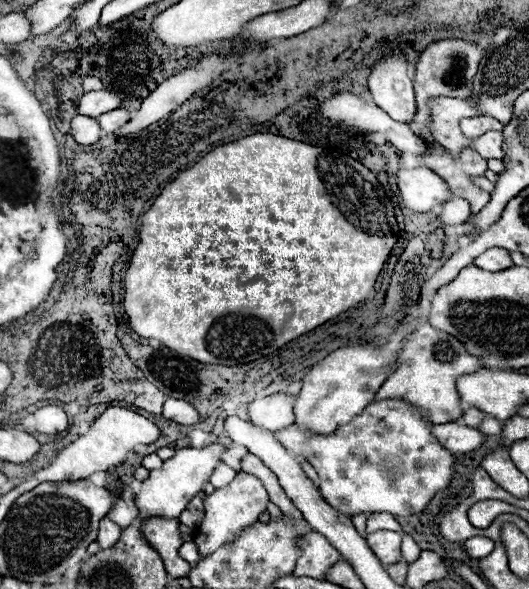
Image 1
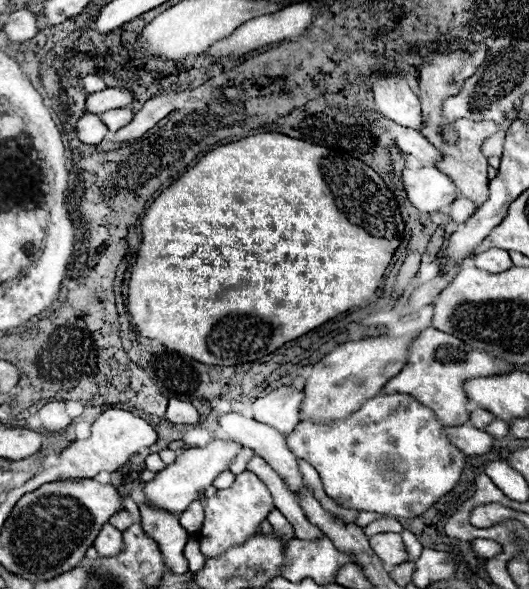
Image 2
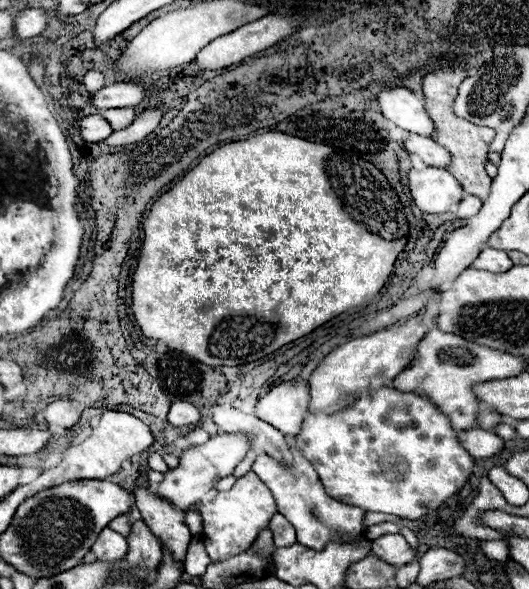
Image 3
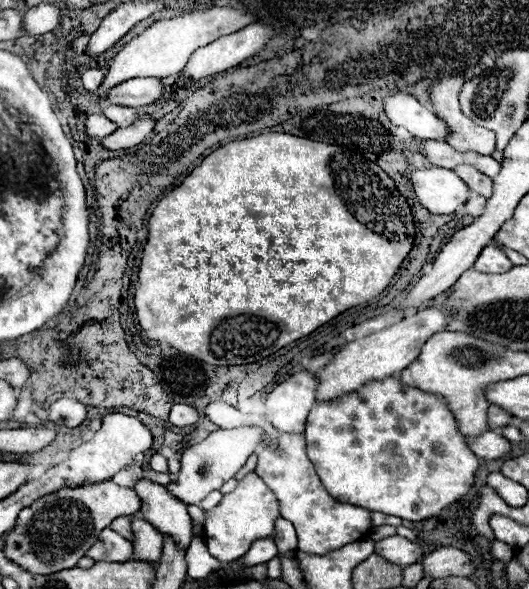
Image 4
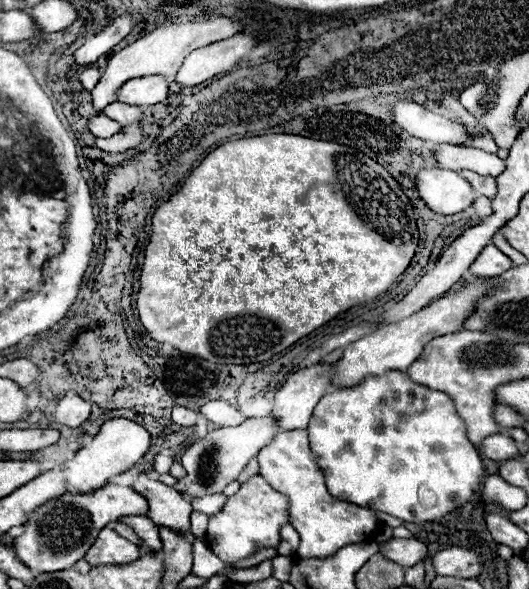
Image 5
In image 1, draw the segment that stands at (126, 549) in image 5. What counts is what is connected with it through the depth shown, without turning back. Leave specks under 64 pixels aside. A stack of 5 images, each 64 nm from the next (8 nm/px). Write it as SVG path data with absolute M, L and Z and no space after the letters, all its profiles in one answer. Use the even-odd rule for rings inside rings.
M104 518L100 522L100 532L98 532L98 544L102 550L108 550L108 548L114 548L114 544L118 542L120 538L120 532L122 528L116 526L114 522L110 522L108 518Z

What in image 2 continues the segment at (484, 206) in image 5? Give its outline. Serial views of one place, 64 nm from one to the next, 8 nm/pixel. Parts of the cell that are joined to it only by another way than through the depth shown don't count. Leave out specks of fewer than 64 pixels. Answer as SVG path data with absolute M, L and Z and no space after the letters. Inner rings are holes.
M460 196L460 198L450 206L450 218L452 218L454 222L464 222L464 220L468 220L468 218L476 212L476 208L478 208L478 206L476 206L472 200Z

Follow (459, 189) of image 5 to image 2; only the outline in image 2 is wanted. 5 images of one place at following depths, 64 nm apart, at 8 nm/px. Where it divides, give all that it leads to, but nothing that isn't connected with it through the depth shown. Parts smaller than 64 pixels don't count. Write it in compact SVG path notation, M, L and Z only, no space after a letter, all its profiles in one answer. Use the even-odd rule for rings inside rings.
M424 166L418 170L404 170L402 184L414 208L420 212L446 212L458 198L452 180L436 166Z

